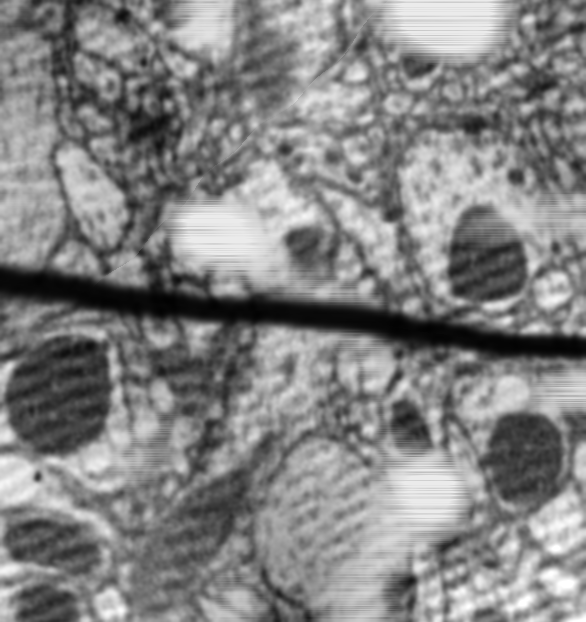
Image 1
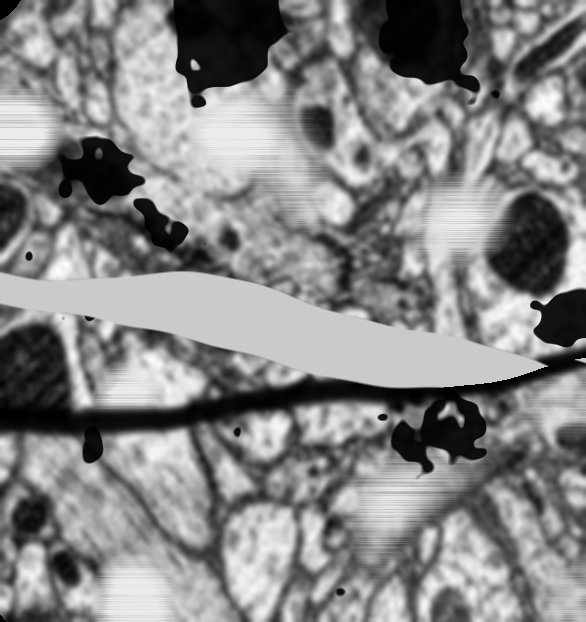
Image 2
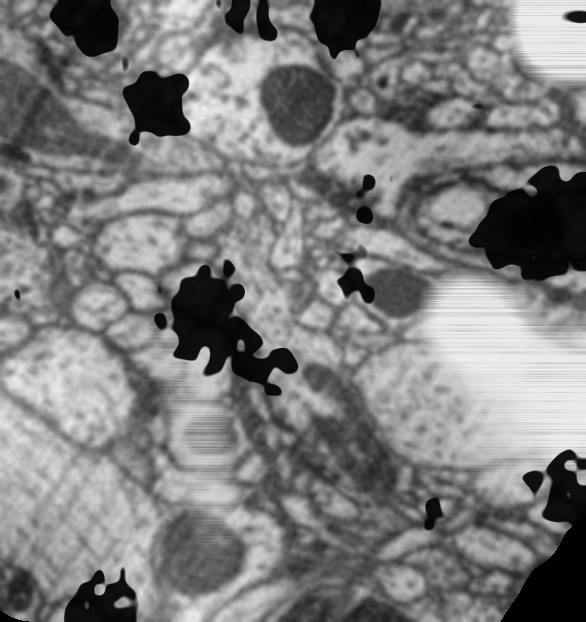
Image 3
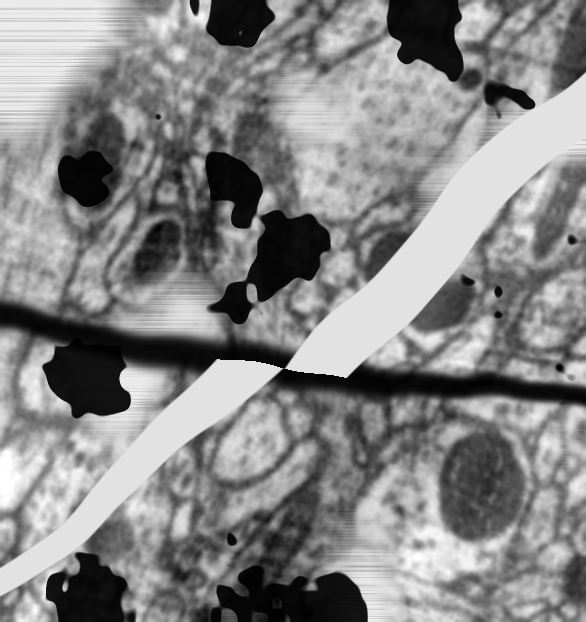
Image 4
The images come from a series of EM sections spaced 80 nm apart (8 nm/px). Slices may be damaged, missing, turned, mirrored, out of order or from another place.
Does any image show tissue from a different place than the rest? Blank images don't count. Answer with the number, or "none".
none

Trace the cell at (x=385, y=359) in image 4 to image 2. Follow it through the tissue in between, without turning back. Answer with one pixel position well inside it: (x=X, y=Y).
(x=335, y=203)

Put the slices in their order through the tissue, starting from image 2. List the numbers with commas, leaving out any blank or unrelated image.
2, 1, 3, 4

